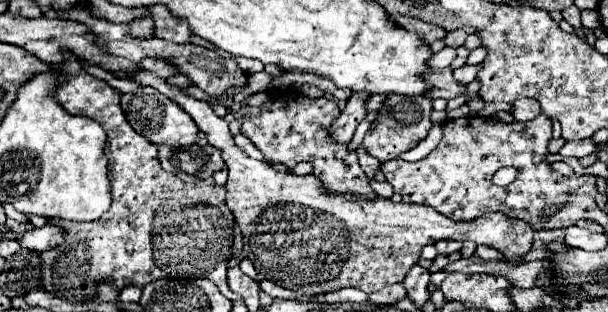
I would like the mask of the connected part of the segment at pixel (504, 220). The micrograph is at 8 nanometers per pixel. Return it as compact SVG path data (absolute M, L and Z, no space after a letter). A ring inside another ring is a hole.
M136 73L136 81L142 85L150 85L158 89L162 95L176 101L198 125L200 131L206 133L210 145L222 151L222 157L228 165L228 181L226 181L226 203L244 235L244 257L252 261L258 271L258 279L268 279L284 289L302 291L304 295L326 295L328 291L342 289L342 287L360 287L366 293L380 291L384 285L404 281L406 273L418 261L418 255L424 245L432 245L438 239L454 239L454 241L474 241L476 245L488 245L504 253L506 259L518 259L520 255L530 251L532 245L532 227L524 221L510 219L500 212L482 215L474 221L452 221L446 215L434 211L432 207L414 205L414 203L394 203L392 199L374 197L362 199L360 195L350 193L332 193L324 189L324 183L314 175L292 175L280 173L274 167L266 165L264 161L250 159L242 149L238 149L232 141L232 133L228 123L220 119L214 109L204 103L196 101L182 93L180 87L168 85L164 79L148 73Z

